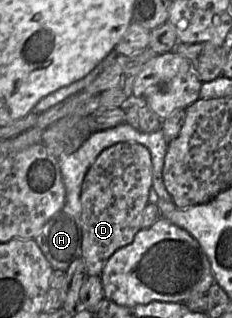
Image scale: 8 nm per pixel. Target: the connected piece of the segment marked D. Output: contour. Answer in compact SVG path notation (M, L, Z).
M130 141L118 142L102 151L87 171L81 189L82 258L89 275L101 277L107 260L116 250L130 244L141 229L143 211L149 203L152 172L152 159L148 148Z

